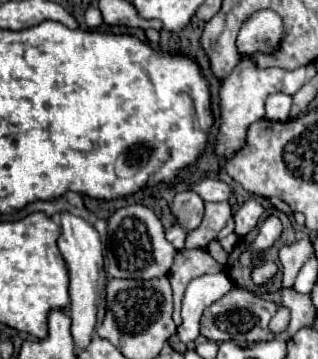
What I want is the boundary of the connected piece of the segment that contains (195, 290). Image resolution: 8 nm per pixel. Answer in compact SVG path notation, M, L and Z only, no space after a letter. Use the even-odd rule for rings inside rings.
M226 273L202 275L188 285L182 301L182 323L176 327L176 335L182 343L192 343L198 337L202 311L218 301L222 295L226 295L232 287L234 285Z

